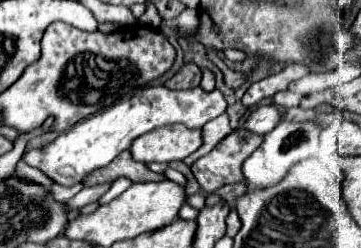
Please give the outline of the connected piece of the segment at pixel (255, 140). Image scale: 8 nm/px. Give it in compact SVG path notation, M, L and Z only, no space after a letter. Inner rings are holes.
M237 128L225 136L207 156L199 158L191 166L191 172L205 192L215 192L225 184L245 182L241 166L245 158L249 158L259 148L259 144L261 135Z

